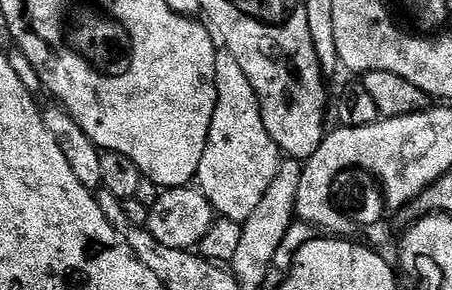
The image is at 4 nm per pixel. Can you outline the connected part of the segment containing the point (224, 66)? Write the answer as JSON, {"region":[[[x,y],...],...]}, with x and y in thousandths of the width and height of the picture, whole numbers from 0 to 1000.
{"region":[[[498,169],[485,172],[478,197],[478,293],[478,390],[469,390],[460,500],[451,500],[451,541],[442,541],[434,645],[489,752],[542,762],[558,748],[602,624],[611,624],[619,524],[602,472],[593,472],[593,445],[584,445],[558,279],[531,238],[522,197]]]}

